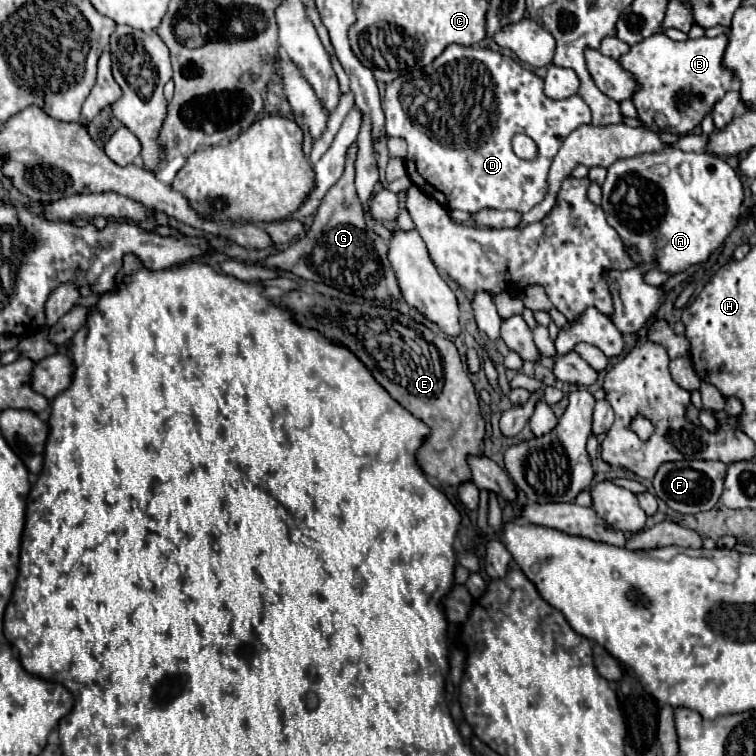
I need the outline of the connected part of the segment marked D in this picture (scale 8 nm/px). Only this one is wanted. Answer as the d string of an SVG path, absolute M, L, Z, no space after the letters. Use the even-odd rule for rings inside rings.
M449 45L431 65L427 65L425 69L421 71L415 71L411 75L405 75L405 77L397 77L393 83L387 85L385 89L385 97L383 97L383 111L385 111L385 135L387 137L401 137L407 141L407 175L409 179L413 181L413 185L417 185L423 193L427 193L429 197L433 197L437 203L441 203L445 209L449 211L455 211L455 209L463 209L463 211L471 211L471 213L477 213L481 209L499 209L499 211L505 211L505 209L515 209L519 213L527 213L529 209L533 209L541 197L545 197L545 177L547 177L547 171L549 171L549 165L557 153L557 149L561 147L561 143L565 141L565 137L575 131L577 127L581 125L587 125L591 123L591 113L589 113L589 107L585 105L585 101L575 95L575 97L569 97L565 101L553 101L549 97L545 97L543 93L543 79L539 79L533 71L525 69L523 65L519 65L515 59L511 57L505 57L497 51L491 51L491 49L483 49L483 47L463 47L463 45ZM515 133L525 133L529 135L537 147L539 147L539 155L535 161L525 161L525 159L519 159L513 149L511 149L511 139Z

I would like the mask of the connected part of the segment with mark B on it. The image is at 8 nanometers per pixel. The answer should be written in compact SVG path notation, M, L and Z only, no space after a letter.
M659 33L657 37L647 37L633 45L631 51L619 59L621 67L633 73L641 83L641 89L633 95L633 103L647 129L691 133L701 119L711 113L713 105L729 91L733 81L733 73L721 69L725 47L725 35L673 41L665 33Z

